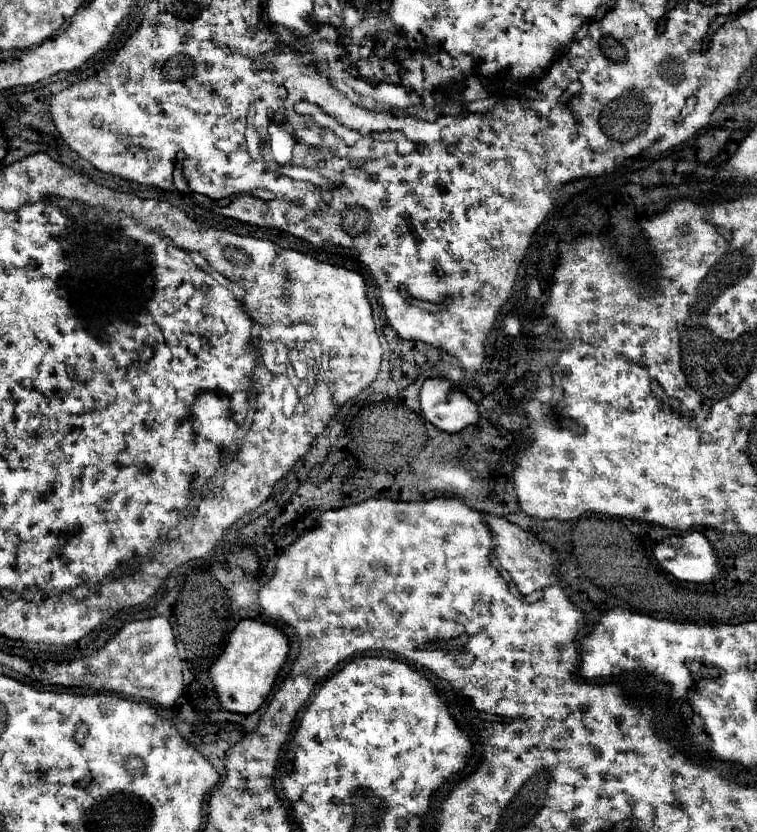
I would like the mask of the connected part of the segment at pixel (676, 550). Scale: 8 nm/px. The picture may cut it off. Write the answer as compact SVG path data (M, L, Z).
M701 532L675 534L653 548L653 556L663 570L685 582L709 582L723 574L723 568Z

